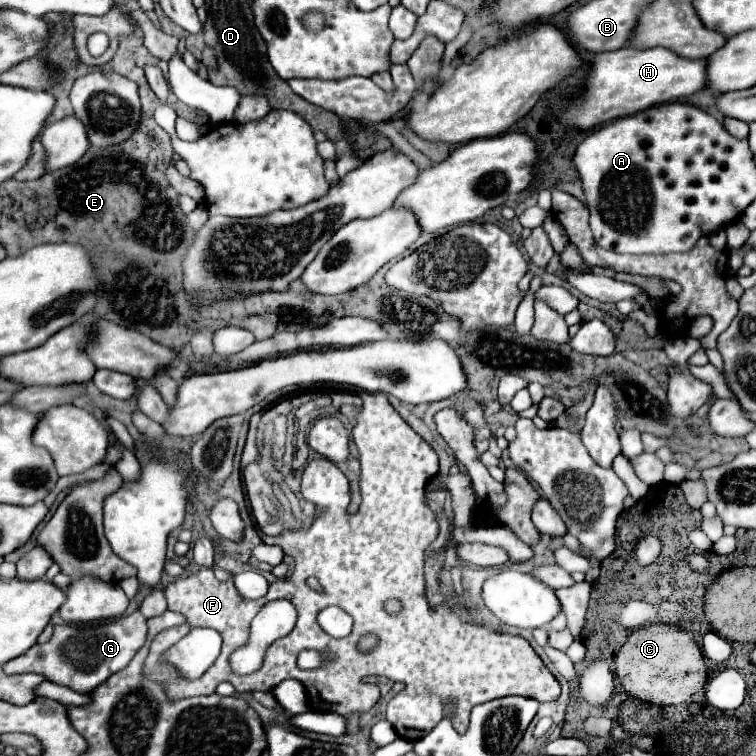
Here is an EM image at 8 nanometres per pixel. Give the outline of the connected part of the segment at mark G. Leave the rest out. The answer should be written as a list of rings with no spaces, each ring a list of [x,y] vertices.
[[[140,610],[114,620],[96,620],[94,624],[58,624],[46,644],[34,644],[26,654],[22,654],[22,658],[7,662],[2,668],[5,673],[44,674],[54,684],[88,694],[108,676],[128,666],[134,654],[144,646],[146,630],[146,618]]]

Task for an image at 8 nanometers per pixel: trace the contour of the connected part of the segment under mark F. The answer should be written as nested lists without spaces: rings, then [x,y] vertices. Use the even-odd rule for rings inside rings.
[[[364,394],[364,408],[356,416],[352,438],[360,460],[362,504],[358,512],[348,512],[348,498],[330,498],[330,506],[318,510],[308,530],[284,532],[280,536],[260,534],[264,544],[276,544],[284,554],[296,558],[296,566],[290,578],[270,584],[270,592],[256,602],[240,600],[234,580],[218,580],[210,568],[168,584],[164,590],[168,610],[188,616],[188,624],[168,628],[154,638],[144,674],[160,682],[172,698],[212,694],[220,682],[230,682],[236,692],[269,691],[280,680],[296,678],[304,684],[312,702],[328,704],[316,706],[316,710],[330,708],[342,716],[362,716],[376,704],[376,686],[366,684],[362,678],[382,674],[389,680],[406,682],[406,688],[388,706],[388,722],[406,740],[418,740],[438,724],[438,704],[446,698],[458,702],[458,714],[454,718],[458,734],[468,730],[470,710],[476,704],[502,696],[526,696],[538,702],[556,700],[560,696],[558,680],[522,636],[500,634],[476,622],[474,614],[464,606],[462,596],[450,594],[436,606],[430,606],[426,600],[424,562],[436,538],[436,516],[428,508],[424,493],[426,483],[439,470],[436,452],[400,418],[384,394]],[[311,576],[318,578],[322,591],[316,592],[306,584],[306,578]],[[276,598],[288,598],[298,610],[294,630],[268,646],[260,670],[246,676],[232,672],[230,654],[246,644],[252,618],[264,604]],[[392,598],[402,604],[398,614],[390,614],[384,608]],[[331,605],[338,605],[354,618],[350,636],[332,638],[320,628],[318,614]],[[190,624],[214,628],[224,640],[220,660],[196,680],[182,678],[170,664],[162,662],[164,652],[188,634]],[[366,634],[374,634],[378,644],[370,654],[360,654],[358,640]],[[304,648],[324,650],[332,654],[334,662],[320,670],[300,670],[296,656]]]

